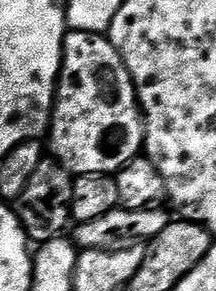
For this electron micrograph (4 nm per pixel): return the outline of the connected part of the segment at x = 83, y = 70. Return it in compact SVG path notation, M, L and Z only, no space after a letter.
M72 30L66 34L61 58L61 78L57 84L53 122L49 128L47 143L53 146L52 158L74 177L87 173L116 176L131 160L142 154L145 125L137 102L137 90L127 65L104 34Z

